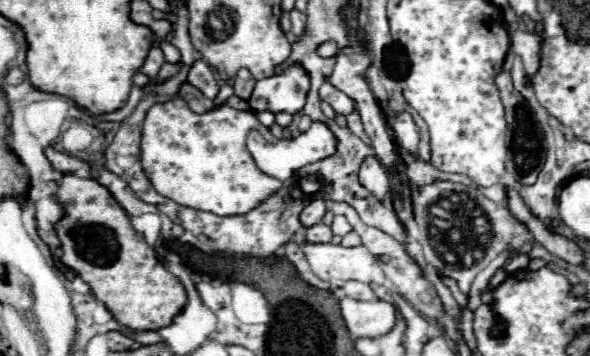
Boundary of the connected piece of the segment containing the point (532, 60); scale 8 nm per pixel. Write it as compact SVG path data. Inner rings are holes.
M516 29L510 37L512 51L522 57L526 73L532 77L540 65L540 37L536 33L528 33L524 29Z

